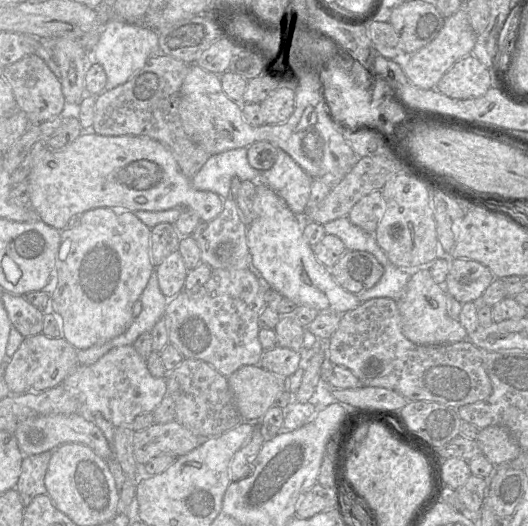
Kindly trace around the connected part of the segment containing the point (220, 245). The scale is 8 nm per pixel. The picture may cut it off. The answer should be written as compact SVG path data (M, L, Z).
M224 199L221 213L210 221L200 221L191 236L201 251L201 262L212 269L251 265L250 253L247 244L248 226L241 220L238 205L235 199Z

